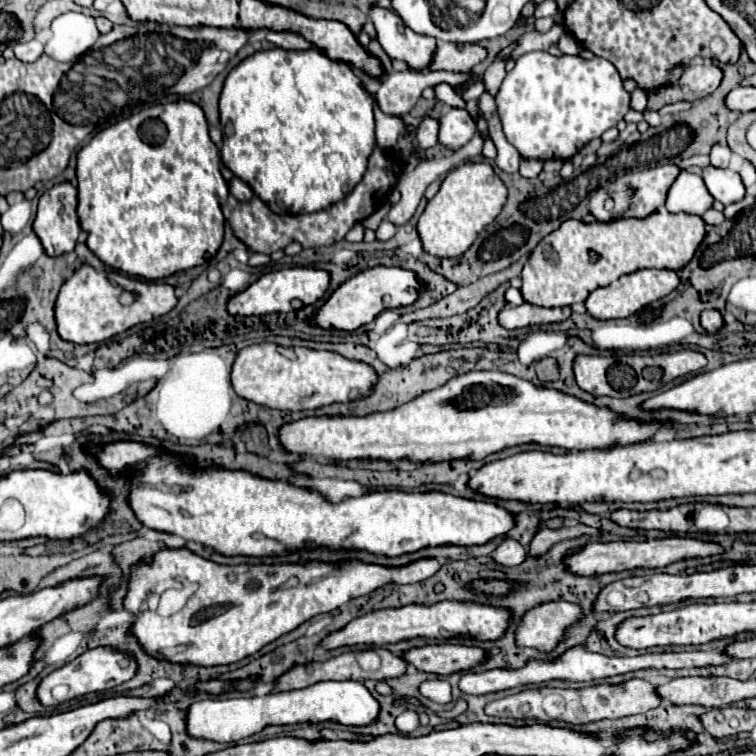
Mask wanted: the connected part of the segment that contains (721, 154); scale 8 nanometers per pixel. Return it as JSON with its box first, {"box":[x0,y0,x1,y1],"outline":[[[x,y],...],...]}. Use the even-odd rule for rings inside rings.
{"box":[710,143,732,167],"outline":[[[716,143],[710,151],[710,163],[716,165],[716,167],[728,167],[730,157],[732,157],[732,151],[726,143]]]}

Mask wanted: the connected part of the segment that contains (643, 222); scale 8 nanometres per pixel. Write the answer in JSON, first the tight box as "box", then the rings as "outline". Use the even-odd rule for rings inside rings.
{"box":[520,207,706,309],"outline":[[[660,207],[658,211],[654,211],[652,215],[648,215],[644,219],[630,217],[630,219],[614,219],[608,223],[600,223],[600,221],[584,223],[580,219],[566,219],[556,231],[546,235],[530,253],[530,257],[522,269],[520,293],[526,303],[538,305],[538,307],[548,307],[548,309],[580,303],[594,289],[606,287],[612,281],[616,281],[618,277],[634,273],[638,269],[648,269],[648,267],[672,269],[672,271],[682,269],[692,259],[692,255],[698,249],[698,245],[702,243],[704,235],[706,235],[706,231],[704,231],[702,217],[690,215],[690,213],[670,213],[666,207]],[[590,249],[598,251],[602,255],[602,259],[596,263],[590,263],[590,257],[588,257]]]}

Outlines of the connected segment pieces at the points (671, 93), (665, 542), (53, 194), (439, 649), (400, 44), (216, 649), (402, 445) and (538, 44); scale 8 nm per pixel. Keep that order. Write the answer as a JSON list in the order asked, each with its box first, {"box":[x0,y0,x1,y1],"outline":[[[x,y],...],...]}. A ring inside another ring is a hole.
[{"box":[648,57,722,109],"outline":[[[702,57],[694,59],[690,67],[682,71],[682,77],[678,79],[678,87],[666,87],[666,91],[658,91],[658,95],[648,97],[648,109],[660,109],[666,103],[676,103],[676,101],[696,101],[712,91],[718,89],[722,81],[722,69],[716,67],[712,61],[704,61]]]},{"box":[562,537,724,577],"outline":[[[664,537],[664,539],[652,539],[652,541],[612,541],[612,543],[586,543],[580,551],[568,553],[562,563],[566,569],[580,577],[590,575],[602,575],[602,573],[614,573],[614,571],[626,571],[636,567],[666,567],[674,561],[688,559],[688,557],[710,557],[724,553],[724,547],[720,543],[712,541],[700,541],[692,537]]]},{"box":[34,182,80,257],"outline":[[[69,182],[55,185],[40,197],[38,213],[34,219],[34,233],[42,241],[46,255],[56,257],[56,255],[64,255],[64,253],[74,251],[76,239],[80,235],[77,205],[77,189]]]},{"box":[400,643,486,675],"outline":[[[454,643],[444,645],[424,645],[408,649],[400,655],[408,665],[414,665],[420,671],[436,673],[436,675],[450,675],[456,671],[468,671],[484,661],[486,653],[478,647],[464,647]]]},{"box":[370,7,436,71],"outline":[[[372,7],[370,15],[378,41],[392,59],[404,61],[412,71],[424,71],[432,65],[436,53],[434,39],[410,31],[410,27],[406,27],[402,19],[388,9]]]},{"box":[124,549,440,665],"outline":[[[166,549],[160,551],[152,565],[140,563],[134,567],[130,581],[128,581],[128,595],[124,599],[124,607],[136,615],[134,621],[134,635],[142,643],[142,647],[152,653],[154,657],[168,659],[172,663],[194,663],[194,665],[228,665],[236,663],[244,657],[254,655],[270,641],[278,639],[280,635],[296,629],[304,621],[312,619],[314,615],[328,613],[338,609],[340,605],[348,603],[354,597],[366,595],[370,591],[376,591],[378,587],[384,587],[388,583],[408,585],[418,583],[428,577],[432,577],[440,569],[440,563],[436,557],[430,559],[418,559],[400,567],[386,567],[376,563],[364,563],[364,561],[342,561],[342,563],[324,563],[324,561],[300,561],[300,563],[272,563],[272,565],[218,565],[214,561],[202,559],[194,555],[188,549]],[[182,583],[196,583],[198,589],[194,595],[186,601],[186,605],[170,615],[162,617],[156,613],[158,609],[158,597],[168,587],[182,587]],[[146,605],[146,611],[140,613],[140,607]],[[216,607],[216,613],[208,615],[208,611]]]},{"box":[276,371,664,463],"outline":[[[470,371],[450,379],[444,387],[426,391],[420,397],[396,407],[394,411],[378,411],[364,417],[344,417],[344,415],[322,415],[322,417],[304,417],[298,421],[284,423],[278,427],[276,437],[280,445],[292,455],[304,457],[324,457],[330,461],[350,461],[350,459],[368,459],[368,461],[410,461],[410,463],[442,463],[442,461],[480,461],[492,453],[498,453],[508,447],[536,443],[544,447],[562,447],[562,449],[612,449],[616,445],[634,445],[650,441],[664,423],[660,421],[638,421],[630,419],[610,407],[598,407],[586,403],[574,395],[562,393],[558,389],[548,389],[534,385],[526,379],[502,373],[502,371]]]},{"box":[512,31,562,57],"outline":[[[528,31],[518,39],[518,47],[512,51],[512,57],[520,57],[522,53],[528,51],[546,51],[550,45],[554,45],[558,41],[562,33],[536,33],[536,31]]]}]

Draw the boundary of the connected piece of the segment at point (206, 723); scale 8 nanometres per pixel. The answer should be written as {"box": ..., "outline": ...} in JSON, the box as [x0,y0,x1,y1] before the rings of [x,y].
{"box":[186,681,380,743],"outline":[[[320,681],[298,691],[270,693],[264,697],[236,697],[236,699],[202,699],[186,711],[186,733],[194,739],[238,743],[250,735],[260,733],[270,725],[322,723],[336,721],[342,725],[370,725],[380,711],[378,701],[370,695],[362,681]]]}

